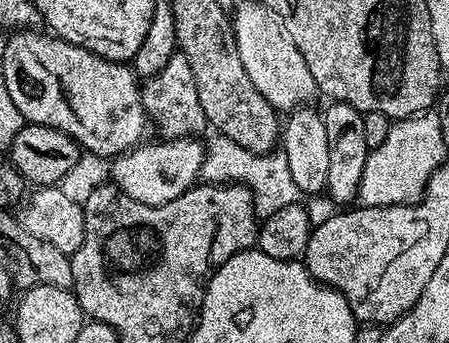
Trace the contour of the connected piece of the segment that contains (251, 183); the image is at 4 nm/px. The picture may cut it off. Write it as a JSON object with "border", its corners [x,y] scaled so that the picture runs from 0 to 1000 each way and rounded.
{"border":[[[483,394],[477,408],[461,417],[457,466],[450,475],[448,522],[457,534],[530,534],[546,539],[563,566],[566,618],[579,641],[601,633],[619,609],[628,609],[637,598],[666,592],[673,563],[666,545],[650,525],[650,507],[644,504],[644,487],[635,446],[599,443],[577,446],[548,437],[532,417],[517,414],[503,397]]]}

